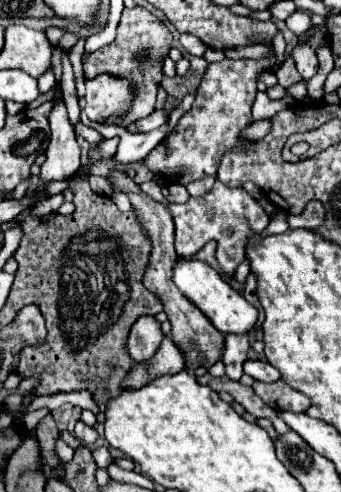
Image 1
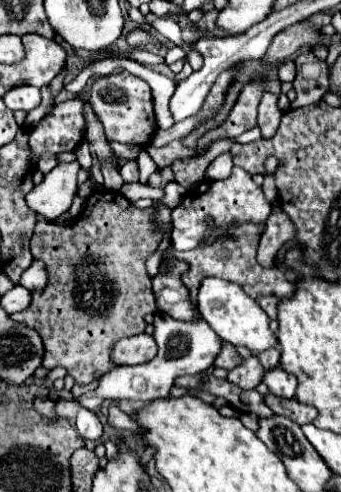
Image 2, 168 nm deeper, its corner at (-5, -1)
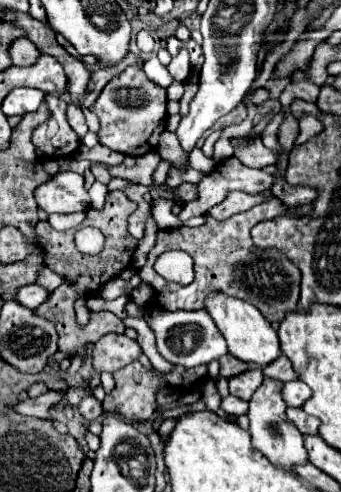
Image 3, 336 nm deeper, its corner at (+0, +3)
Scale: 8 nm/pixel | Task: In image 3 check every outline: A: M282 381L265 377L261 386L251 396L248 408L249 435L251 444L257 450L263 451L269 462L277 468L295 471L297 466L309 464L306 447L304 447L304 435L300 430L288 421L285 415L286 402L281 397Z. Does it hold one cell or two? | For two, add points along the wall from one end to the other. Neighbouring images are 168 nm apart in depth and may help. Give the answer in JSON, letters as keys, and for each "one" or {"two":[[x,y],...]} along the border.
{"A":"one"}

